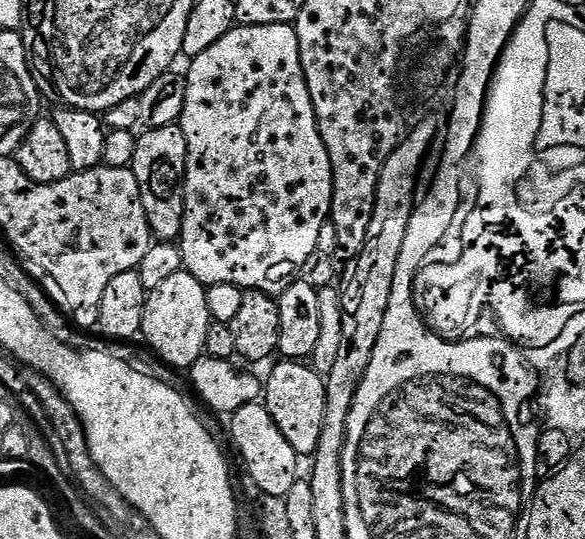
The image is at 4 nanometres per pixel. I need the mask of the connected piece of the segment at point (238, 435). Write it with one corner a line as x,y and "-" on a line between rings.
264,402
243,405
243,409
232,412
230,419
233,420
229,423
229,435
233,438
233,443
237,446
237,451
241,454
241,459
245,462
254,485
262,491
262,496
270,499
284,499
299,481
299,475
297,475
299,457
295,449
291,449
287,437
279,433
279,425
275,425

